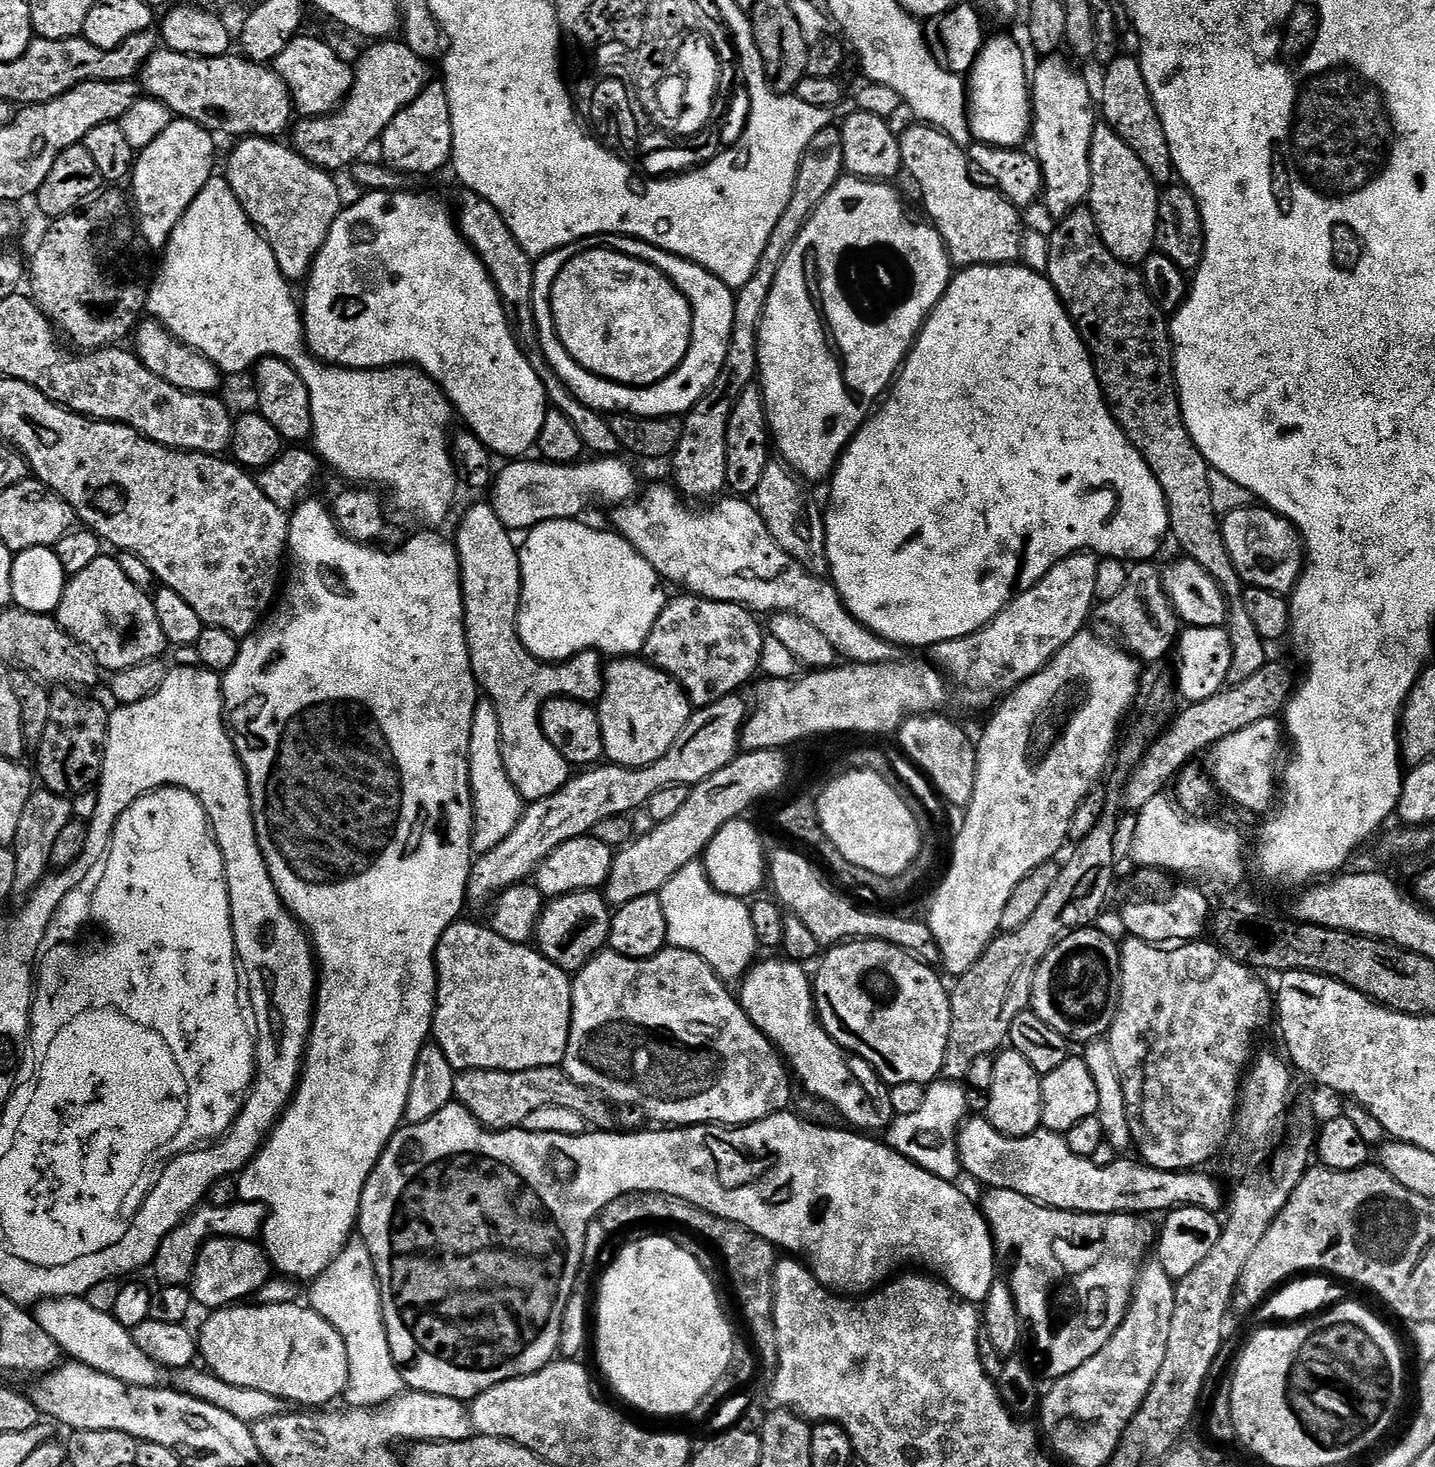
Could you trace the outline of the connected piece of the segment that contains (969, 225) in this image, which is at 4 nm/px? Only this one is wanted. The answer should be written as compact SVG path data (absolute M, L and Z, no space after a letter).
M923 122L913 123L913 128L908 128L903 133L899 133L900 140L900 163L902 165L903 171L905 173L909 172L912 175L912 180L914 183L920 187L920 192L924 195L924 208L928 211L927 219L930 221L933 228L938 230L938 234L942 238L944 243L944 249L948 251L948 259L952 261L953 265L956 266L971 266L974 264L1010 264L1021 259L1022 253L1020 250L1020 242L1022 239L1022 227L1020 228L1020 216L1021 213L1013 206L1013 204L1001 196L995 188L991 186L985 186L983 183L974 181L968 177L968 172L970 173L970 161L968 158L968 153L965 151L961 145L953 142L946 133L940 131L938 128L933 128Z

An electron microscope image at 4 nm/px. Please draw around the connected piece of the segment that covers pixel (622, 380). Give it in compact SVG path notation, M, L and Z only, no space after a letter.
M605 246L563 261L553 283L551 302L553 322L562 346L586 371L615 384L646 388L665 380L684 361L692 341L692 311L683 294L653 264L611 252Z

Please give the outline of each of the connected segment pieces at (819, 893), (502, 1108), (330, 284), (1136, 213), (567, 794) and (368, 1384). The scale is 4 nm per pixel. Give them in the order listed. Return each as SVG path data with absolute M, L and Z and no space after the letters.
M780 848L777 850L776 853L769 855L766 860L766 876L767 879L770 881L770 888L772 884L772 892L771 895L775 897L775 899L778 901L778 904L781 909L787 910L791 913L795 919L798 919L802 922L802 926L806 926L806 930L810 930L810 934L814 934L814 938L818 941L821 946L835 946L837 944L843 944L849 940L884 940L887 942L887 944L893 944L896 948L903 948L905 952L925 961L925 962L932 962L937 959L938 953L936 950L936 942L933 940L932 935L930 934L930 930L928 929L927 923L923 919L920 920L911 920L908 916L891 916L888 912L863 912L860 908L855 908L854 905L851 904L850 901L847 900L846 897L843 896L845 893L843 891L835 892L834 889L831 888L830 885L827 884L826 881L823 880L822 877L820 877L820 872L818 869L815 868L814 865L811 864L810 861L807 860L806 857L803 856L800 852L791 852L788 848Z
M560 1066L517 1072L477 1068L469 1072L456 1072L454 1092L455 1103L462 1105L477 1122L493 1132L519 1128L529 1114L534 1114L534 1110L542 1110L546 1106L562 1106L562 1110L574 1110L574 1114L578 1114L589 1125L600 1130L613 1127L613 1109L608 1101L590 1089L575 1084Z
M372 190L361 198L357 204L341 207L336 221L330 226L328 236L324 240L312 261L312 267L306 277L308 289L302 296L302 327L306 347L316 359L337 368L390 368L393 366L415 366L430 377L445 396L453 409L465 420L467 427L484 444L489 453L497 452L504 458L520 458L536 448L536 439L544 421L544 415L550 411L548 391L545 390L540 375L528 361L520 343L512 332L510 317L504 313L504 303L500 301L496 287L488 271L476 257L476 252L461 236L454 216L447 212L438 201L424 192L408 192L409 190Z
M1100 122L1092 129L1090 138L1090 170L1092 181L1086 197L1092 209L1100 241L1114 258L1125 262L1140 262L1153 251L1156 242L1156 202L1158 188L1152 175L1142 166L1138 154L1114 134L1107 124Z
M736 694L723 696L720 700L714 701L713 704L708 704L704 708L696 708L689 716L684 729L678 734L678 738L674 738L674 746L670 746L670 750L666 750L666 754L662 754L662 758L658 758L658 762L645 768L624 768L621 764L611 762L605 763L603 766L592 766L581 771L584 772L581 776L573 775L554 794L541 800L531 801L521 813L516 826L505 836L502 842L492 850L481 853L473 861L471 874L468 875L467 899L469 903L478 906L484 903L487 905L508 886L523 883L533 875L536 868L550 853L558 850L558 846L571 844L574 838L589 835L592 828L598 826L598 822L602 822L602 818L628 816L643 809L647 805L648 796L666 786L671 784L691 786L710 778L710 774L718 774L718 770L722 770L722 766L726 766L736 757L738 745L742 740L746 704L744 708L743 702L738 697L739 695Z
M359 1238L348 1241L330 1266L311 1281L310 1306L338 1334L342 1334L348 1355L347 1403L354 1408L369 1410L387 1405L405 1391L404 1379L392 1363L388 1345L388 1331L384 1325L384 1307L380 1301L380 1281L376 1279L376 1263L372 1260L366 1242Z

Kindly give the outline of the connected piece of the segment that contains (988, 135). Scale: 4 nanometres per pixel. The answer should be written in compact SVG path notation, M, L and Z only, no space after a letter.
M996 36L993 40L991 40L991 38L985 39L983 47L977 53L970 67L970 74L972 74L972 77L966 80L966 105L968 108L968 126L972 130L973 137L981 144L993 144L995 148L1020 148L1021 145L1023 145L1023 140L1025 143L1030 136L1032 126L1032 102L1030 99L1030 80L1026 75L1026 68L1024 72L1024 56L1020 53L1019 46L1008 36Z

